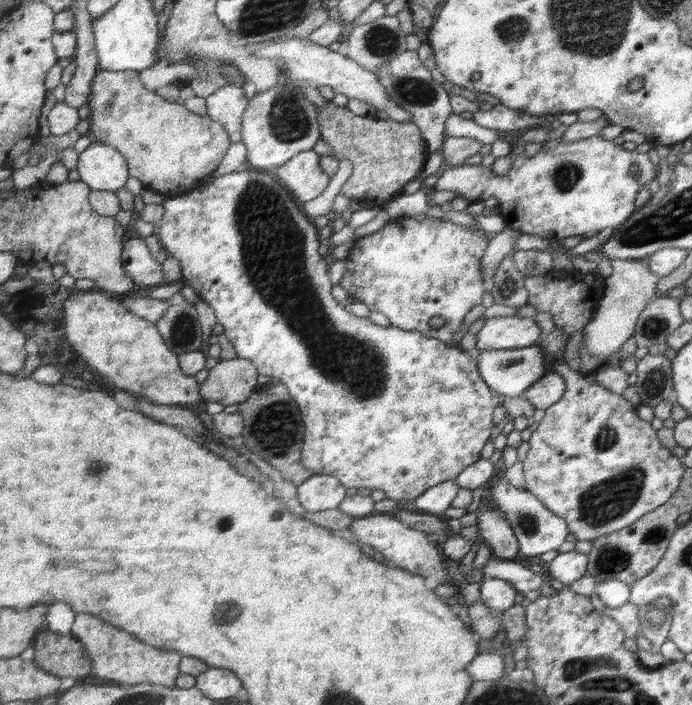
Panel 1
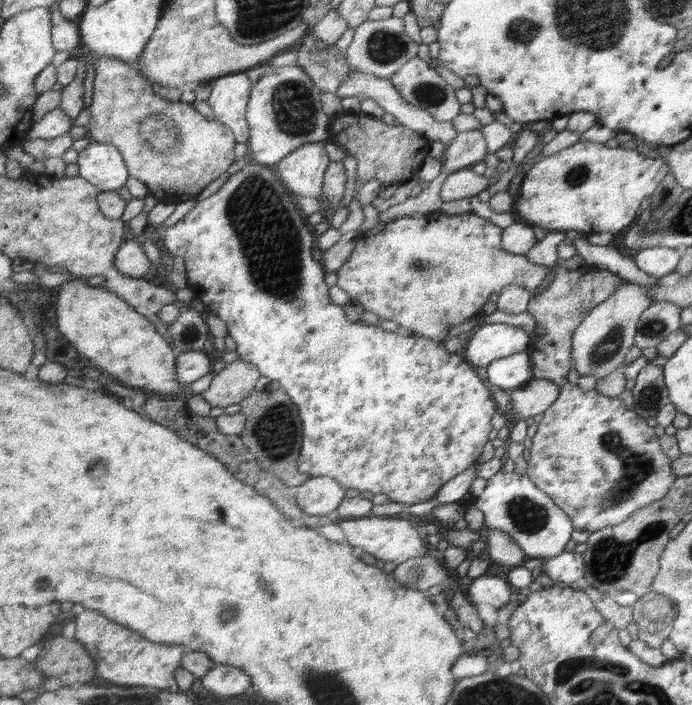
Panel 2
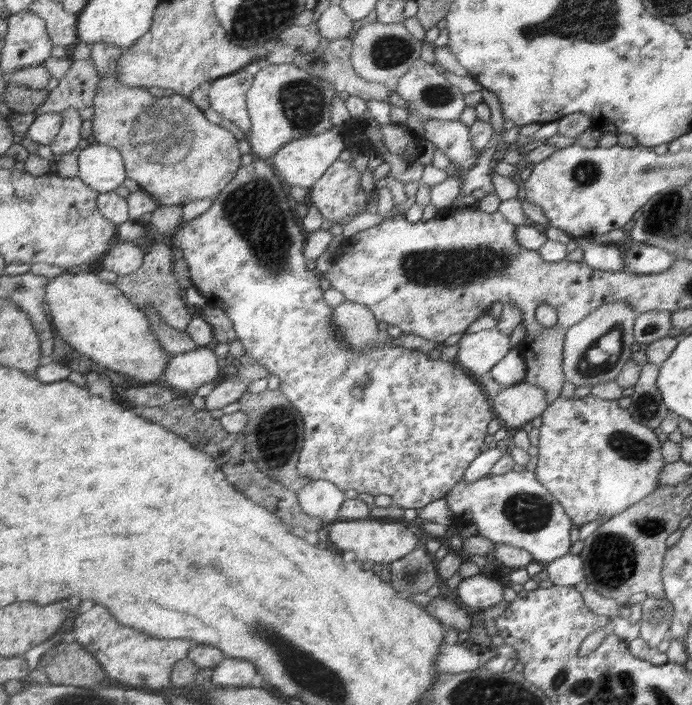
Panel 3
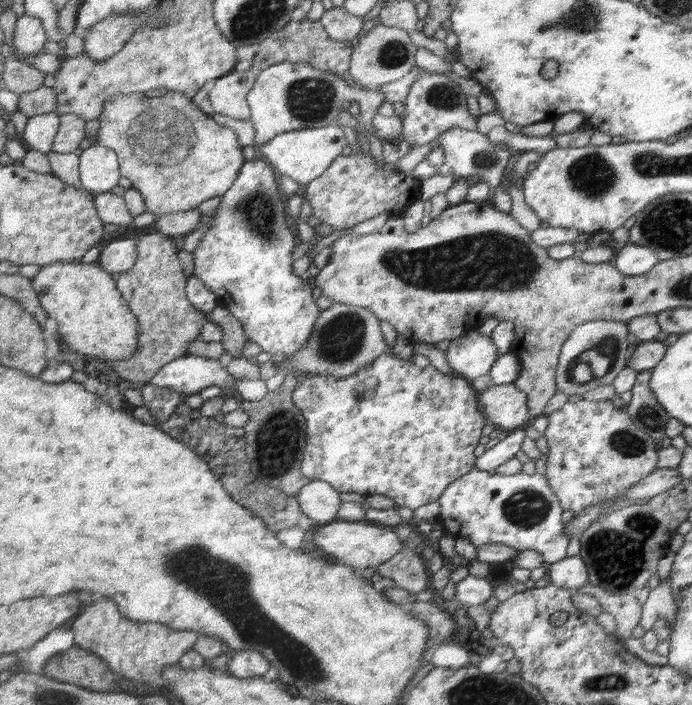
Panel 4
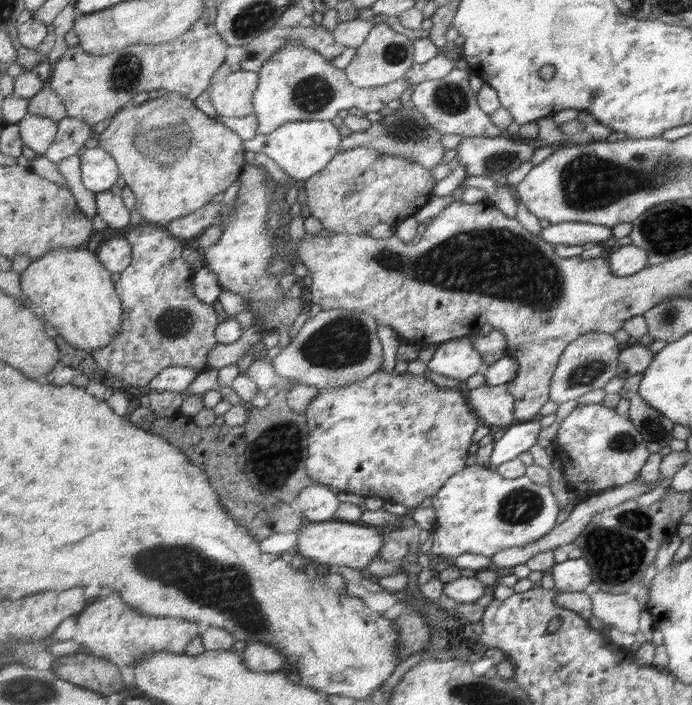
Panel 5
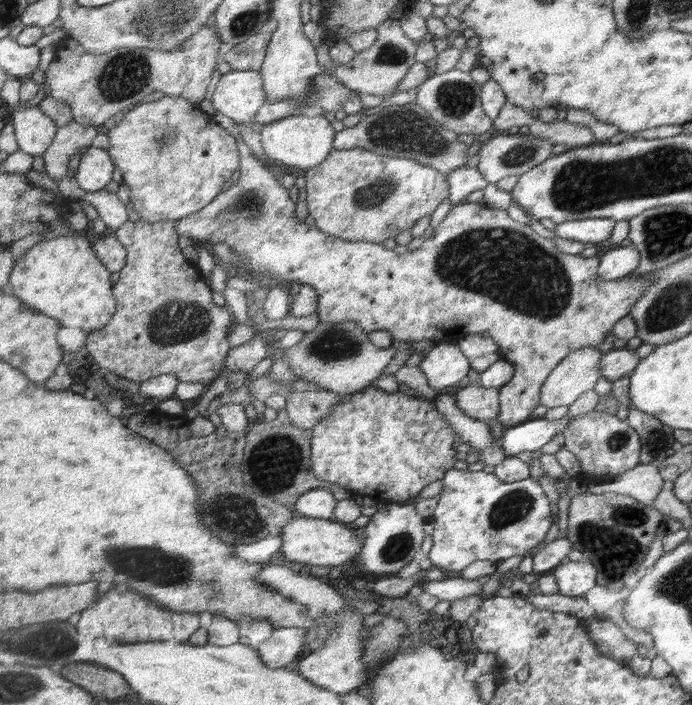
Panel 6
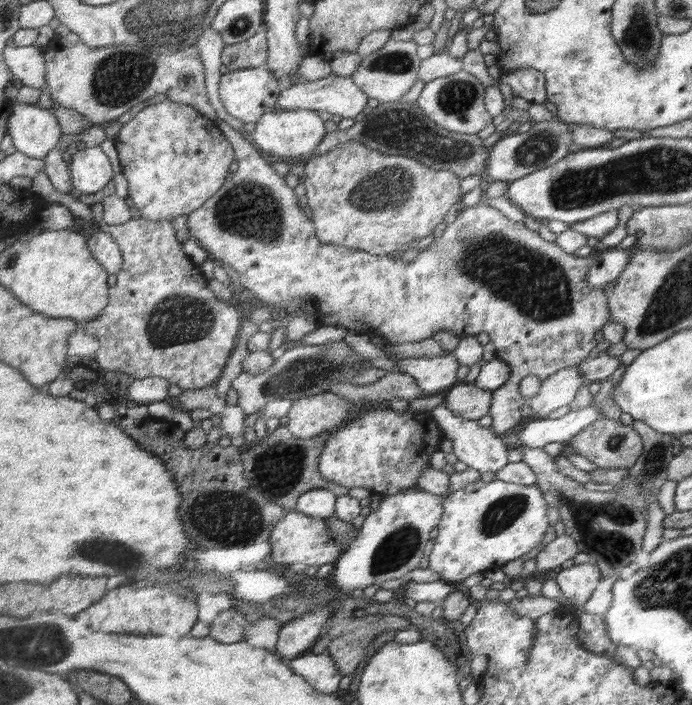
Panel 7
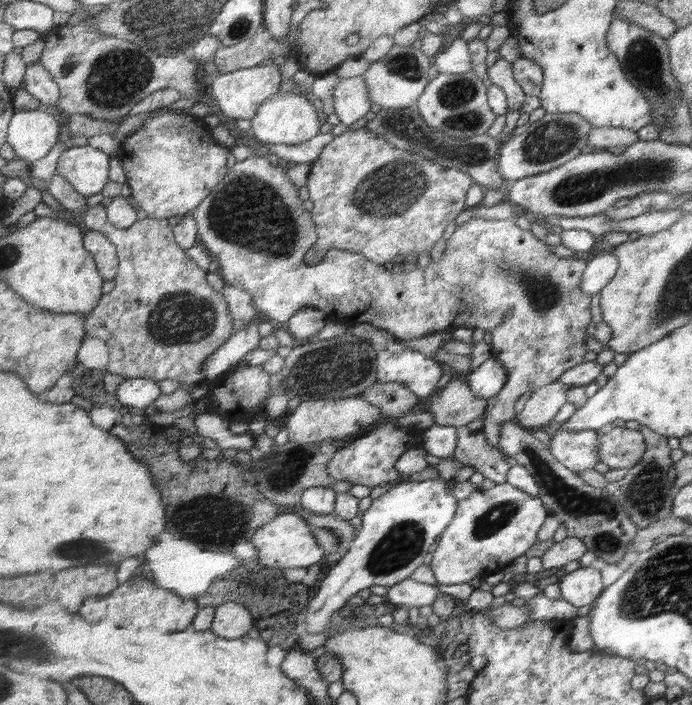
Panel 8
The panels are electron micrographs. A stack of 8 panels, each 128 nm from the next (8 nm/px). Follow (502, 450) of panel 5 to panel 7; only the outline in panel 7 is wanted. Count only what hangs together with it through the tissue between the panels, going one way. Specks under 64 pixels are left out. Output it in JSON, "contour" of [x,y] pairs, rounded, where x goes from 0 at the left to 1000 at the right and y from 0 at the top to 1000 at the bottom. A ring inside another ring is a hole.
{"contour":[[[861,567],[855,574],[842,582],[824,583],[812,593],[795,596],[780,593],[766,596],[757,606],[746,609],[734,618],[734,626],[741,633],[786,635],[792,627],[818,628],[838,611],[848,609],[864,593]]]}

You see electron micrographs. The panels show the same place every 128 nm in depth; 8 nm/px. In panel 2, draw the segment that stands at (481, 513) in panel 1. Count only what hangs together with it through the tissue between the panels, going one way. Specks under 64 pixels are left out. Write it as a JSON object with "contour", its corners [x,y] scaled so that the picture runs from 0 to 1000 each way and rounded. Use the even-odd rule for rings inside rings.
{"contour":[[[717,750],[705,753],[701,786],[714,799],[741,804],[754,800],[754,794],[757,794],[760,787],[731,753],[725,755]]]}

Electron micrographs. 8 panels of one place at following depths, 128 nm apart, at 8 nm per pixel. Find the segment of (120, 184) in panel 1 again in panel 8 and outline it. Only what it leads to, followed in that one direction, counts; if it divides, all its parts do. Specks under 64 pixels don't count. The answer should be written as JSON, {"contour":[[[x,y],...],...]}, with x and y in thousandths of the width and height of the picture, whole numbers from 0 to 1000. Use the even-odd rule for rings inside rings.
{"contour":[[[133,206],[103,210],[87,224],[82,244],[90,251],[95,251],[98,258],[113,268],[113,272],[126,279],[133,278],[133,275],[147,272],[160,255],[160,221],[150,213],[137,210]]]}

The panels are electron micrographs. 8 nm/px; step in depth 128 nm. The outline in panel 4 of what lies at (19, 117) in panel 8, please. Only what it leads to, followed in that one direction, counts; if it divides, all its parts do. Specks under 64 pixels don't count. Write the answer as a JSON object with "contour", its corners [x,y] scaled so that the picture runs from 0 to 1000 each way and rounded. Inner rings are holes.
{"contour":[[[75,159],[45,166],[35,196],[45,213],[75,217],[90,177],[90,163]]]}

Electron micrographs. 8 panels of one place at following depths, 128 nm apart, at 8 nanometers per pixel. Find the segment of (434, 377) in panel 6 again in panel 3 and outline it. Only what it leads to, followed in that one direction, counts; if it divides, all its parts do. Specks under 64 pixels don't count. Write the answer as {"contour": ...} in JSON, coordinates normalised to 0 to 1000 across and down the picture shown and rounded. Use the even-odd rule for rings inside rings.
{"contour":[[[711,464],[686,472],[673,472],[662,485],[658,512],[685,535],[707,530],[738,498],[738,475]]]}

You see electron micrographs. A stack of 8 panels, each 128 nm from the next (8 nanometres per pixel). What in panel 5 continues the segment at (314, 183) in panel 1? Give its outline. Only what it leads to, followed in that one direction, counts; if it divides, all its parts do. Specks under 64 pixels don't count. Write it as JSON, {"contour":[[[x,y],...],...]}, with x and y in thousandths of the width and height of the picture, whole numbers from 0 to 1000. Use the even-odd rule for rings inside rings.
{"contour":[[[413,173],[390,190],[370,191],[353,199],[353,210],[367,217],[383,218],[393,224],[402,235],[432,261],[461,245],[493,216],[491,187],[477,173]]]}

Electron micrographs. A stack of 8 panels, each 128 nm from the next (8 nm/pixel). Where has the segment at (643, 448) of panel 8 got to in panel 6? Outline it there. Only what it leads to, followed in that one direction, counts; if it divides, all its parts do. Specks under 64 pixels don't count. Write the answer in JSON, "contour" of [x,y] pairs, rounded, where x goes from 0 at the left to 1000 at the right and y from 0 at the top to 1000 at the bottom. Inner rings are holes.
{"contour":[[[854,583],[822,596],[815,610],[814,634],[827,641],[838,655],[838,679],[864,687],[883,681],[893,672],[902,672],[925,658],[928,648],[928,623],[923,614],[906,597],[896,596],[876,584]]]}

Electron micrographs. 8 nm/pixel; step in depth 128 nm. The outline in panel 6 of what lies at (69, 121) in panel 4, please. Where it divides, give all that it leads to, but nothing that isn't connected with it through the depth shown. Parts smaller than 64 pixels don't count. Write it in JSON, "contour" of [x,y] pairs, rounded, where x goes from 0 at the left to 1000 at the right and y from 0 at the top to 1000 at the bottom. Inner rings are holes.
{"contour":[[[104,173],[87,180],[81,199],[69,217],[62,221],[69,247],[75,255],[84,255],[101,245],[101,227],[110,218],[133,210],[136,196],[147,186],[147,179],[127,179]]]}

